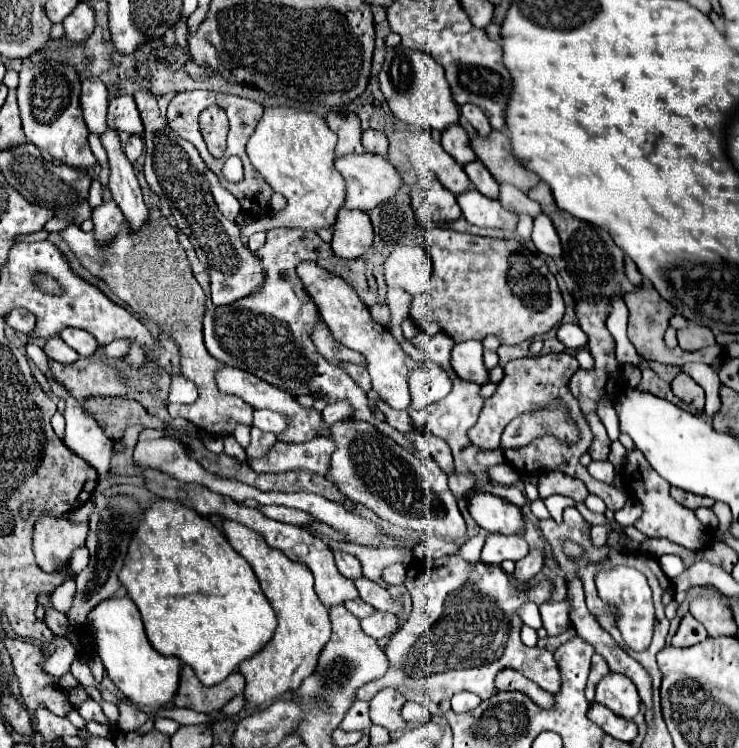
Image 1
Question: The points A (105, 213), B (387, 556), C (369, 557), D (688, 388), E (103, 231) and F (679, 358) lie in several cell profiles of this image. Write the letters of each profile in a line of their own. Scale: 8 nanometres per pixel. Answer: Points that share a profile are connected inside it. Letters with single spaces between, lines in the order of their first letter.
A E
B C
D
F

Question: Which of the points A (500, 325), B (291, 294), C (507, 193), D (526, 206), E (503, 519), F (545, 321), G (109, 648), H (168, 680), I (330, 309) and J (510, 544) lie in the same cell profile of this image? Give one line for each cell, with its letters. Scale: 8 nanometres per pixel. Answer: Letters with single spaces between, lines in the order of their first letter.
A F
B
C D
E
G H
I
J

